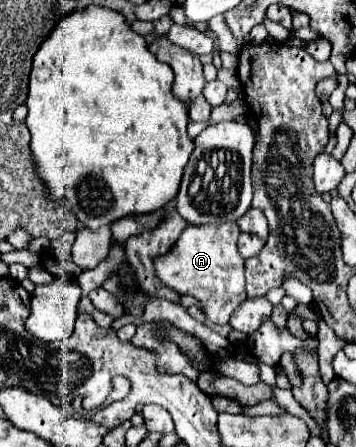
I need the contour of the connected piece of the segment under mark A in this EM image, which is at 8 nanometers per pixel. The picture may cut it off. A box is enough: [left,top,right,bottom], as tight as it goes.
[157,223,247,325]

